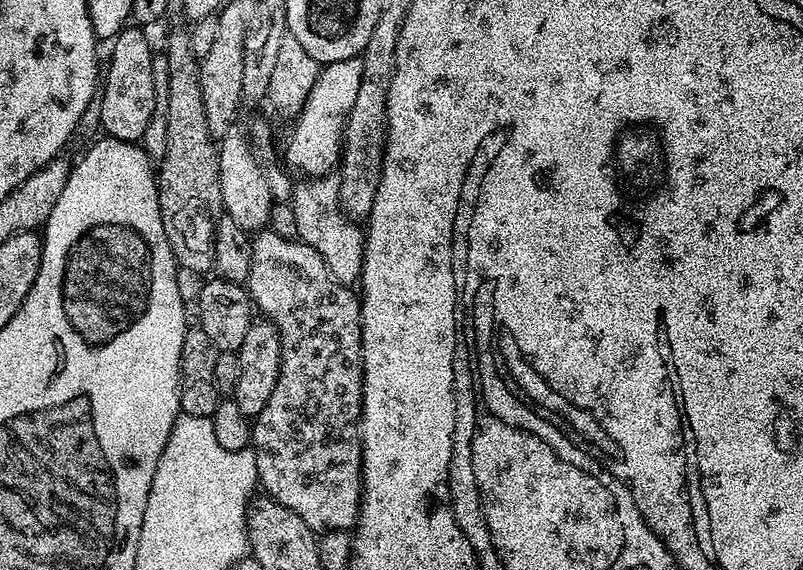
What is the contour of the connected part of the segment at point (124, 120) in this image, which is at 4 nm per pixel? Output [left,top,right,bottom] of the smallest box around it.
[98,26,154,142]

